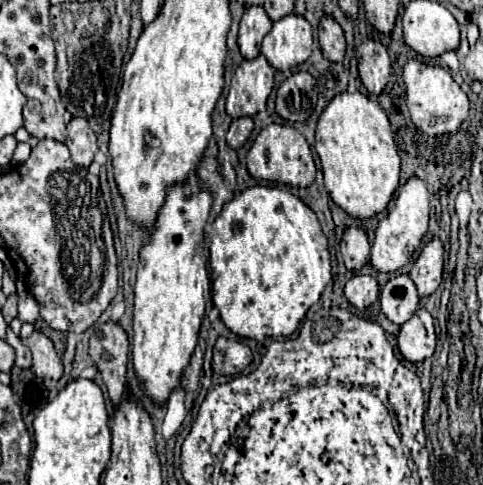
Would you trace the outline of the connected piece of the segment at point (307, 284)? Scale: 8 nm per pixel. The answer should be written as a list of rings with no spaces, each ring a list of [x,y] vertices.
[[[251,186],[231,202],[213,222],[211,230],[211,292],[223,324],[241,338],[265,340],[291,336],[307,310],[321,298],[325,286],[331,282],[331,256],[328,240],[321,230],[315,212],[297,196],[281,188]]]

